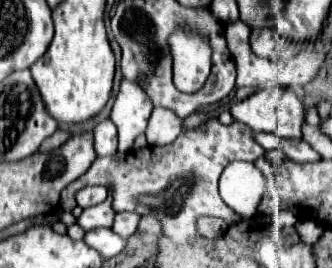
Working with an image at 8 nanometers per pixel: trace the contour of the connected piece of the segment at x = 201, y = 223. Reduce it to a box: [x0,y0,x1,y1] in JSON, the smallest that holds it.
[198,217,228,239]

